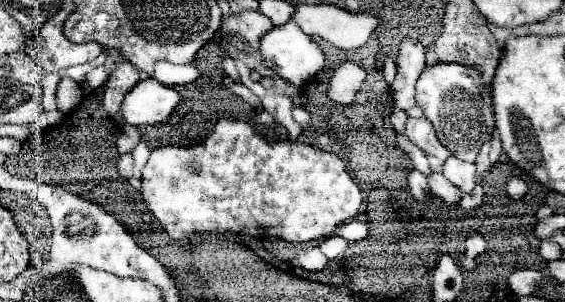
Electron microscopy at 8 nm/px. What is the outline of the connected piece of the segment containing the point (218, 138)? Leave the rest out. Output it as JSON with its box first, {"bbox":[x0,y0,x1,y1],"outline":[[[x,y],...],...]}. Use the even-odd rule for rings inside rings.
{"bbox":[145,119,361,243],"outline":[[[219,119],[215,131],[193,147],[157,147],[145,165],[145,195],[149,211],[159,219],[171,239],[185,239],[191,233],[249,233],[249,236],[281,237],[289,243],[317,241],[333,235],[361,209],[361,189],[347,171],[345,161],[321,149],[293,141],[267,141],[253,125],[233,119]]]}

